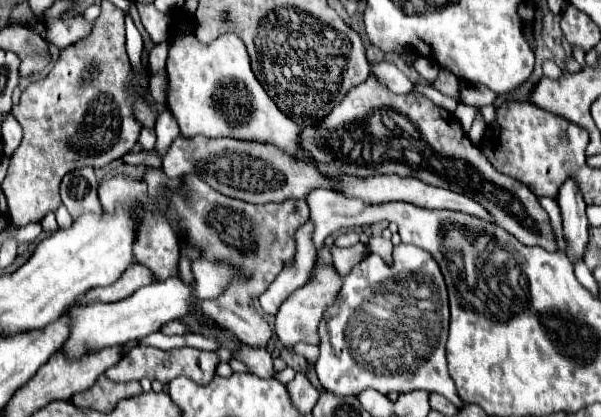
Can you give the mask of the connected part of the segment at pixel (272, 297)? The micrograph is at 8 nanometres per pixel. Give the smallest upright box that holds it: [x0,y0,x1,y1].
[259,220,317,314]

